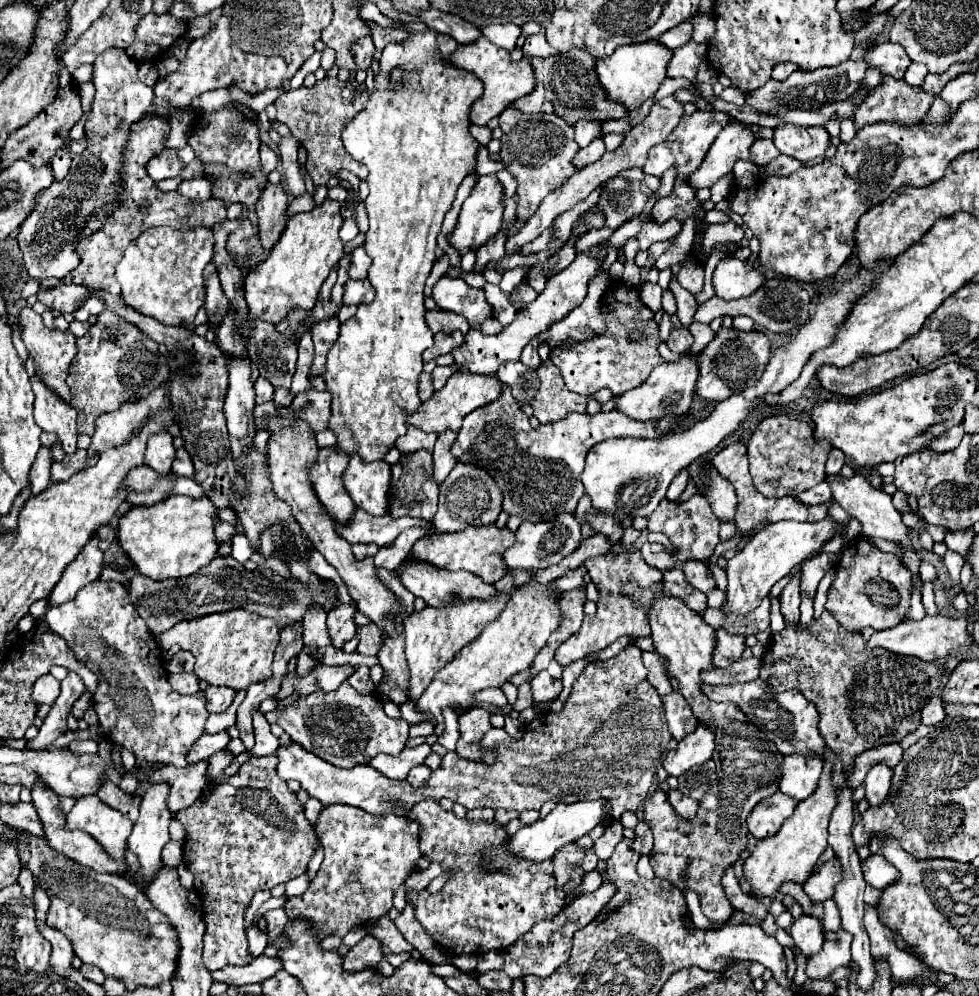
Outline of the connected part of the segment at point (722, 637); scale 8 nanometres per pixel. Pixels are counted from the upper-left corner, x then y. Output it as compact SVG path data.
M717 630L717 648L713 652L713 664L717 668L729 668L743 656L745 636L733 636L727 630Z

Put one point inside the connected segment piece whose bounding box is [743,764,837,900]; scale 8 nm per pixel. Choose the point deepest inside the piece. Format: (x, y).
(790, 856)

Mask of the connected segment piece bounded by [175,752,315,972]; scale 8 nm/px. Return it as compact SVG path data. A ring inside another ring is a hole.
M227 752L211 756L207 774L211 776L209 784L213 788L209 796L195 800L193 806L175 814L175 820L187 830L183 862L195 876L195 892L203 906L203 920L207 924L203 964L209 972L229 964L243 966L253 960L243 916L253 894L301 876L315 852L315 832L287 784L283 780L261 780L259 786L259 778L253 778L257 772L245 772L249 776L245 778L243 768L217 784L229 760L231 754Z

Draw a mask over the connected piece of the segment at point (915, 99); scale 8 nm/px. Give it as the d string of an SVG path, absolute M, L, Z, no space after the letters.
M883 76L881 84L869 92L869 96L861 102L861 106L855 110L855 130L861 130L867 124L875 124L875 122L893 122L893 124L901 124L901 126L911 126L917 124L921 120L921 116L925 116L925 112L929 110L929 104L933 102L933 94L923 92L917 86L909 86L905 80L893 80L891 76Z

